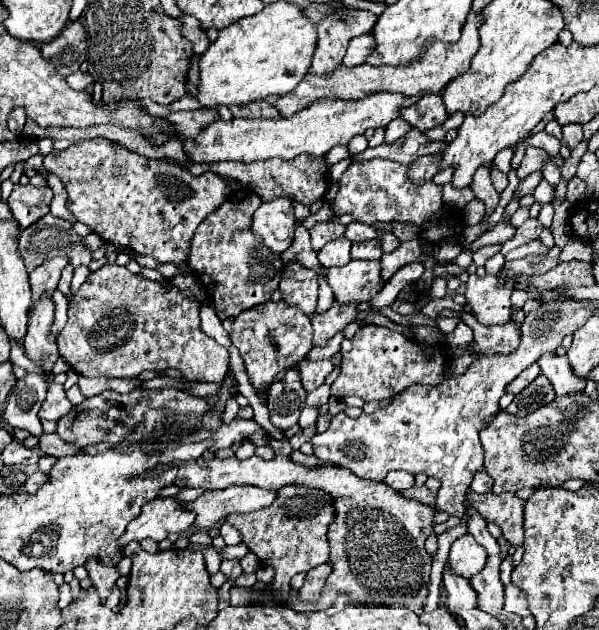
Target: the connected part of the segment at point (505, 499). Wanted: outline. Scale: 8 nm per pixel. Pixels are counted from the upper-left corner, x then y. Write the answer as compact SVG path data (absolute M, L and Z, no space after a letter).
M470 491L466 495L466 503L472 505L486 519L486 523L496 523L502 529L502 535L510 545L520 547L524 543L524 533L522 533L524 501L522 499L518 499L512 493L478 495Z

